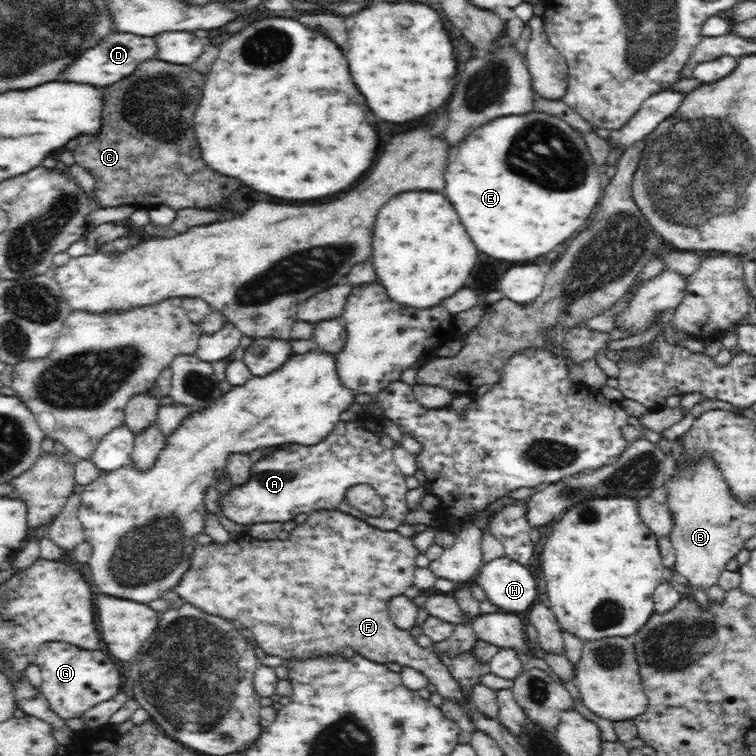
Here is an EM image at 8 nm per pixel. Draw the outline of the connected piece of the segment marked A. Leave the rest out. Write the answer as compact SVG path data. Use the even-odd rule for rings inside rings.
M376 419L369 422L340 421L336 428L318 444L304 446L296 443L287 444L269 451L266 458L253 463L250 476L244 484L232 485L228 494L221 494L219 503L222 514L234 522L245 525L267 522L288 522L298 514L311 514L314 510L339 510L354 516L383 531L396 531L400 524L405 524L406 514L411 507L406 503L406 475L398 468L393 459L396 442L382 429ZM355 484L370 485L384 501L384 512L380 516L368 516L365 512L345 503L347 488Z

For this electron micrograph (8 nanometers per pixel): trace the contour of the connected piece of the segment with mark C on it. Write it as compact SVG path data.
M158 58L140 62L138 68L122 80L103 87L102 125L98 135L81 135L73 150L76 164L95 178L95 202L103 207L131 205L150 212L168 205L173 209L208 209L230 196L240 182L214 172L201 159L200 144L194 136L194 108L203 96L206 76L188 64L170 64Z

